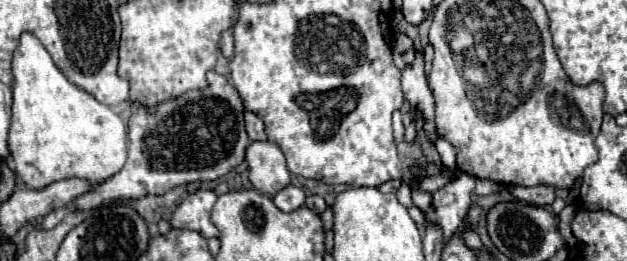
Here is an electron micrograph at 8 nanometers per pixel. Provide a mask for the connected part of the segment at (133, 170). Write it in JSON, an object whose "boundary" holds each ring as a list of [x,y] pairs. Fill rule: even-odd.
{"boundary":[[[207,73],[207,87],[187,91],[177,99],[163,101],[155,107],[137,107],[133,109],[133,115],[129,119],[129,159],[125,167],[113,175],[111,179],[99,183],[97,187],[85,191],[79,195],[71,205],[75,211],[91,211],[97,209],[103,203],[111,203],[117,199],[141,199],[149,193],[163,195],[171,191],[173,187],[193,183],[193,181],[207,181],[207,179],[219,179],[227,173],[231,173],[235,167],[239,167],[245,161],[245,149],[249,145],[245,123],[243,123],[243,101],[237,93],[237,89],[231,85],[231,81],[217,73]]]}

